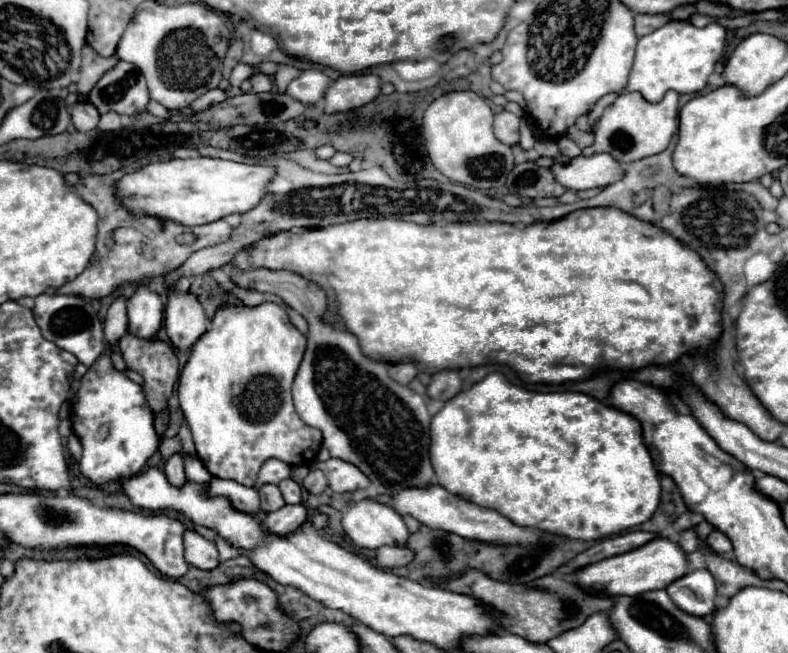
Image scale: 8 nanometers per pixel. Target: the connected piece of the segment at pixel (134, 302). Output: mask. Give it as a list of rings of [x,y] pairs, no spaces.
[[[139,285],[127,301],[129,333],[141,339],[153,339],[163,323],[163,303],[147,285]]]

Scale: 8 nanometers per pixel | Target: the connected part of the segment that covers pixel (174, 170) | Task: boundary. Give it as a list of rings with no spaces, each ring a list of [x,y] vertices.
[[[189,157],[189,159],[171,159],[165,163],[151,163],[135,173],[125,175],[121,181],[121,197],[133,213],[157,213],[157,217],[169,217],[181,225],[205,225],[217,219],[223,219],[233,213],[247,213],[267,197],[267,185],[275,177],[275,169],[267,165],[247,165],[213,157]]]

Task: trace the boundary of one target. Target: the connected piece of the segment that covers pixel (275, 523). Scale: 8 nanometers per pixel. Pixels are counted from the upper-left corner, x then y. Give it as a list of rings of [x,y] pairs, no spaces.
[[[283,505],[281,509],[267,513],[263,521],[263,529],[275,535],[287,535],[295,531],[307,519],[307,511],[303,505]]]

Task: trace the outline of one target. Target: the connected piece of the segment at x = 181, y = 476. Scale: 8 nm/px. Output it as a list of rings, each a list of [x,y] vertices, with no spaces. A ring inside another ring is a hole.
[[[175,453],[165,463],[165,475],[169,477],[169,483],[183,485],[185,483],[185,469],[183,469],[183,455]]]

